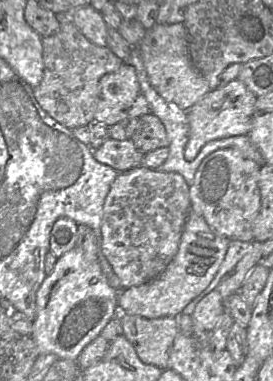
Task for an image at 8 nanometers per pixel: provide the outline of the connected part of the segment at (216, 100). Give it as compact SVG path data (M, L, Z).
M240 80L230 81L224 87L212 89L189 109L185 110L189 122L189 139L184 150L185 160L193 160L200 149L212 140L232 136L248 136L257 96Z

